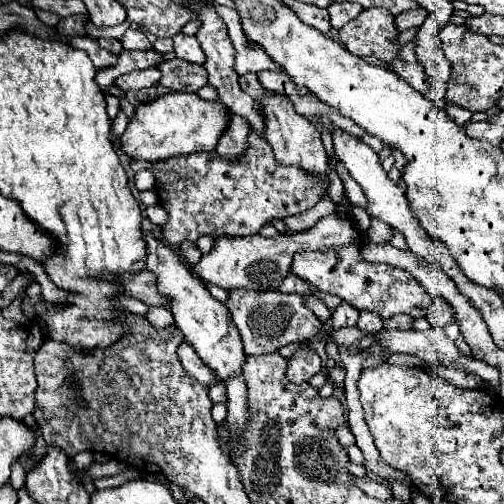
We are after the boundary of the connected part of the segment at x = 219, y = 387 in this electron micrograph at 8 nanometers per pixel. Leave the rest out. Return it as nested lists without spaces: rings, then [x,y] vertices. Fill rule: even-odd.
[[[219,382],[209,388],[209,397],[213,404],[224,402],[227,400],[226,387],[223,382]]]

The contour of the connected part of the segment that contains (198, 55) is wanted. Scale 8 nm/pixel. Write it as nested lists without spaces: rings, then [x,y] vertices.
[[[177,34],[175,38],[175,56],[179,60],[187,60],[191,64],[205,64],[205,56],[201,52],[201,46],[197,42],[195,36],[185,36],[185,34]]]

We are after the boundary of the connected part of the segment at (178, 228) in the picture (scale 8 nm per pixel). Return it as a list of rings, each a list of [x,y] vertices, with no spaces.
[[[249,128],[249,146],[239,158],[223,158],[213,152],[193,152],[187,156],[173,156],[151,164],[155,174],[155,192],[159,206],[169,214],[169,220],[161,226],[163,240],[169,246],[181,242],[197,242],[199,236],[253,236],[261,226],[273,218],[287,218],[301,214],[315,206],[327,192],[327,184],[319,184],[309,172],[301,172],[297,166],[279,166],[273,150],[263,136],[257,136]]]

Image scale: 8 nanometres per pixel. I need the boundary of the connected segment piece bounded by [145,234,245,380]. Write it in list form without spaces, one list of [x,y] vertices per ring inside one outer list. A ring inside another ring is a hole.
[[[151,234],[145,236],[145,242],[147,242],[147,270],[157,276],[159,292],[171,300],[169,310],[175,316],[175,324],[183,332],[185,340],[195,348],[199,358],[213,372],[217,372],[217,376],[221,376],[221,380],[241,374],[245,364],[245,352],[237,326],[233,324],[223,302],[215,300],[209,294],[203,282],[187,270],[187,266],[181,262],[181,256],[173,252],[167,244],[163,244]]]

